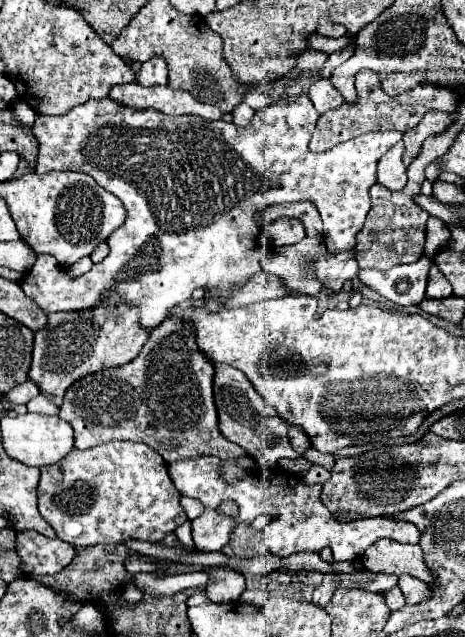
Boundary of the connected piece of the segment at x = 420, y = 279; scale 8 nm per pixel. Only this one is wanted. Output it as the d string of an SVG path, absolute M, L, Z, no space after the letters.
M422 256L418 262L400 264L388 272L360 270L358 278L398 306L418 306L426 294L430 268L432 260L428 256Z

